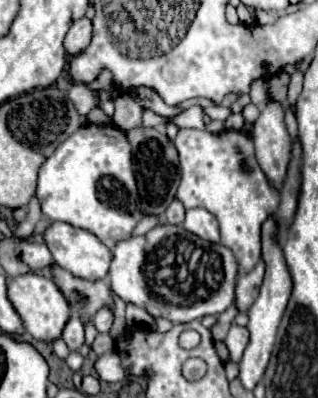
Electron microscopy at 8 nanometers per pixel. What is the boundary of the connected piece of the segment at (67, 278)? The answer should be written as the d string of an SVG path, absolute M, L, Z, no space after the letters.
M56 263L50 265L50 271L52 271L52 279L54 279L56 287L66 297L70 311L76 313L82 319L82 323L92 321L94 315L102 307L114 309L114 299L110 295L108 283L104 279L98 279L98 281L80 279Z

